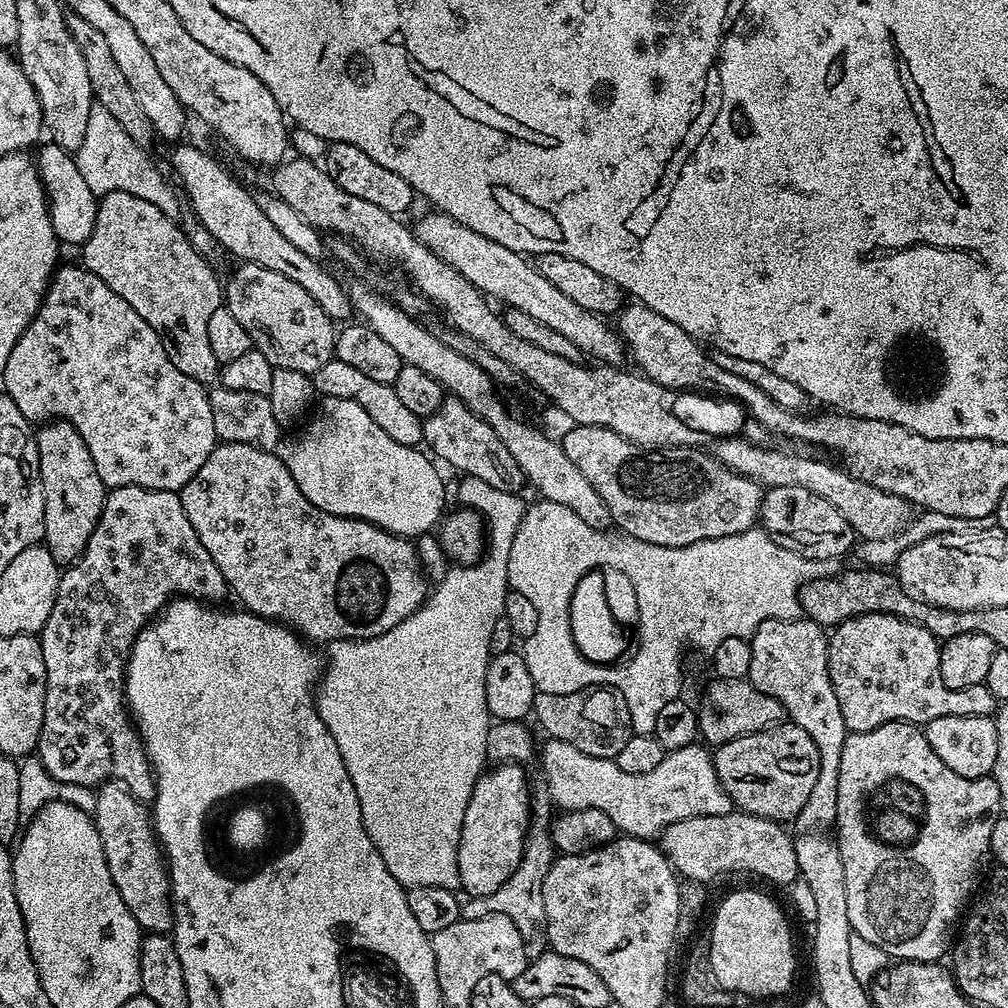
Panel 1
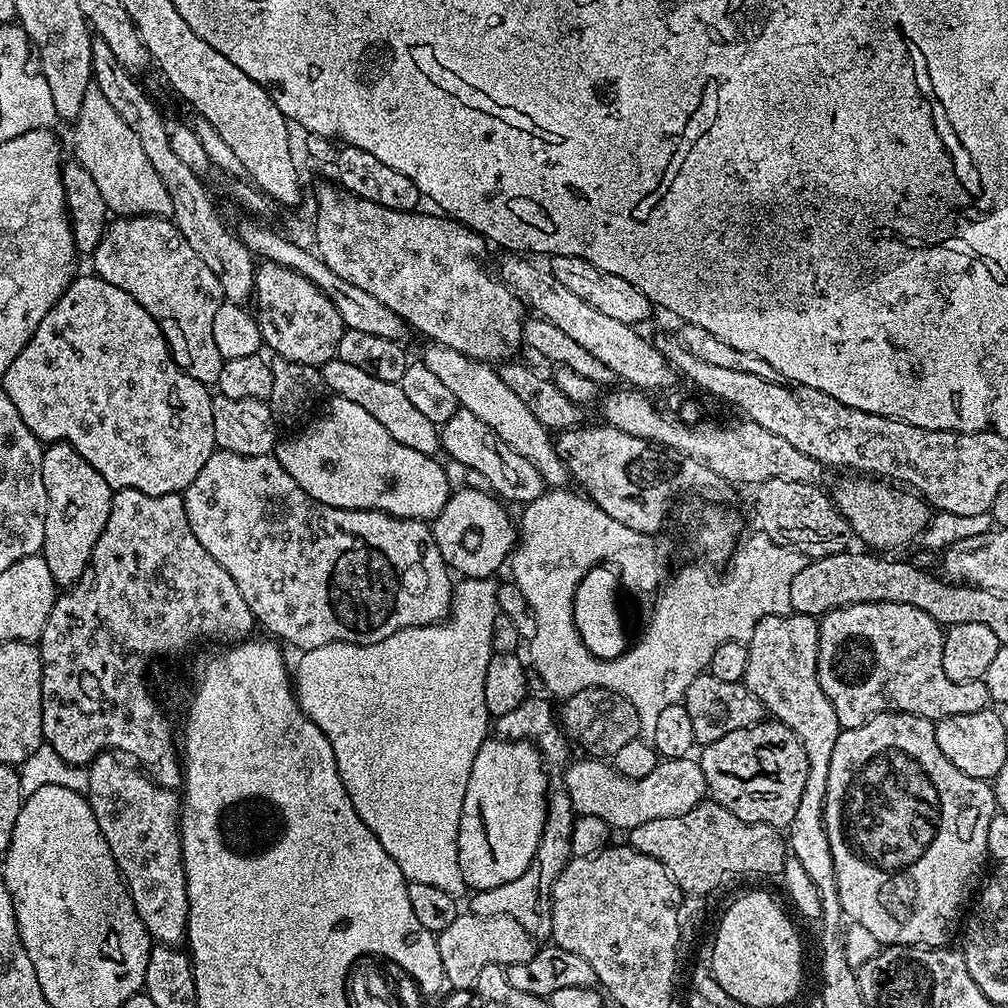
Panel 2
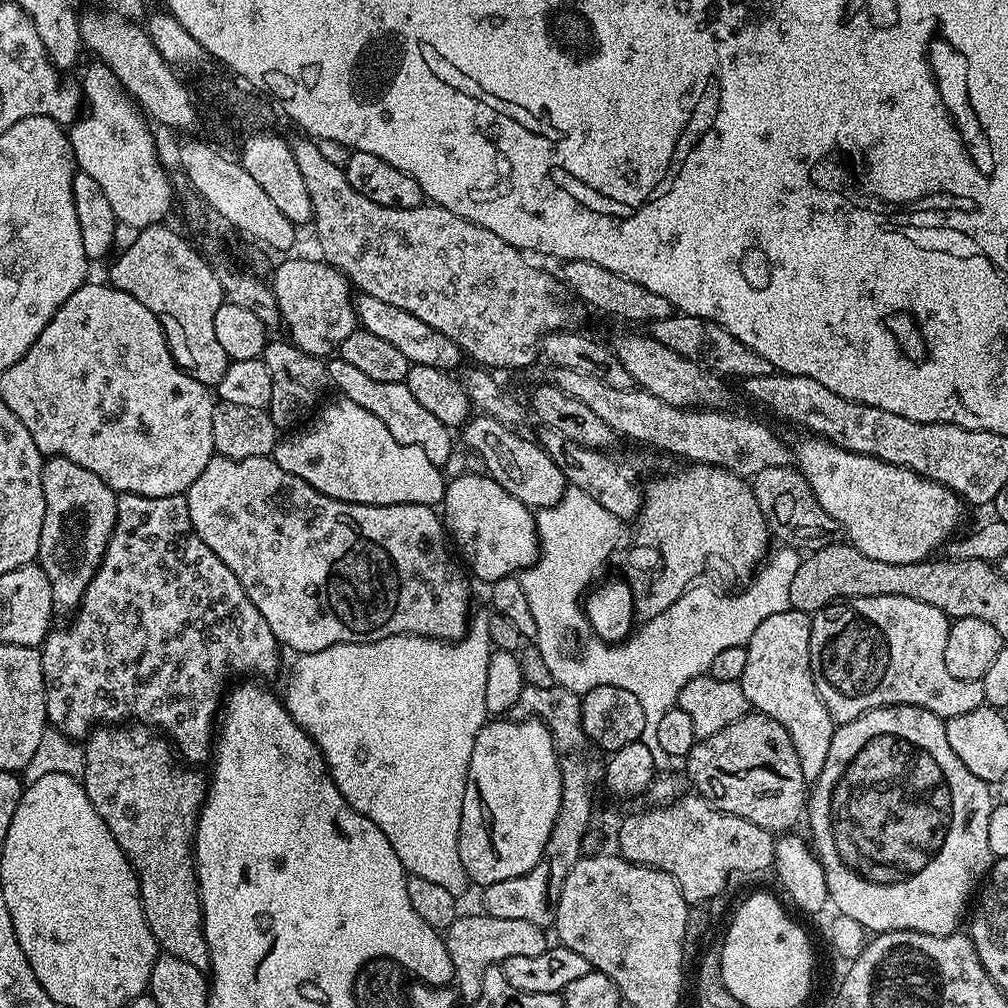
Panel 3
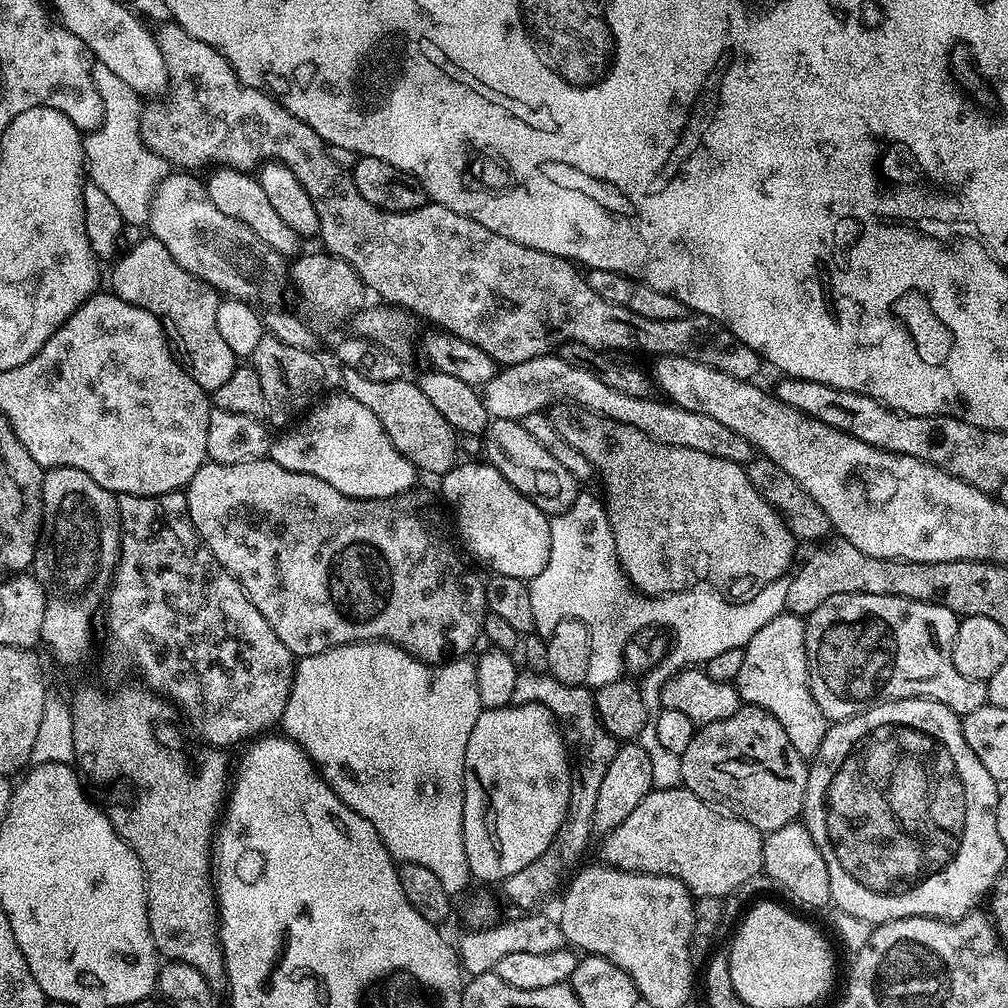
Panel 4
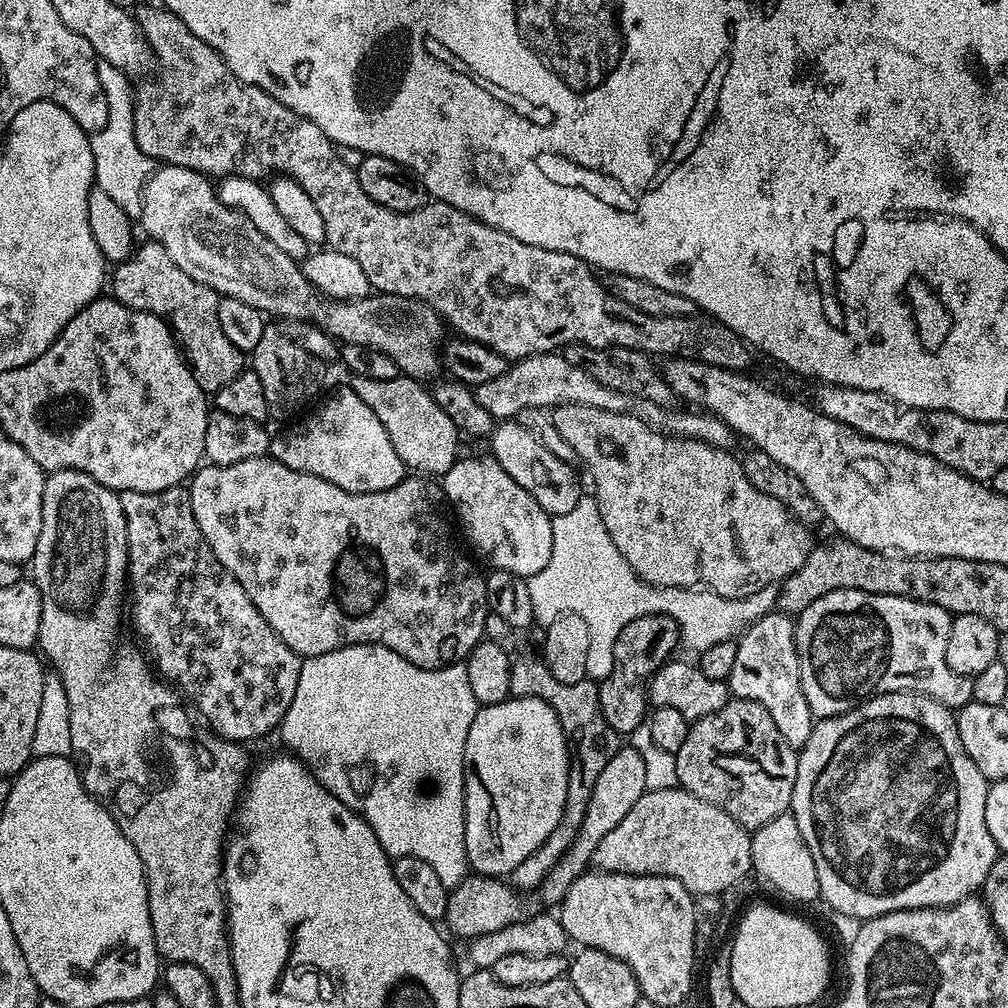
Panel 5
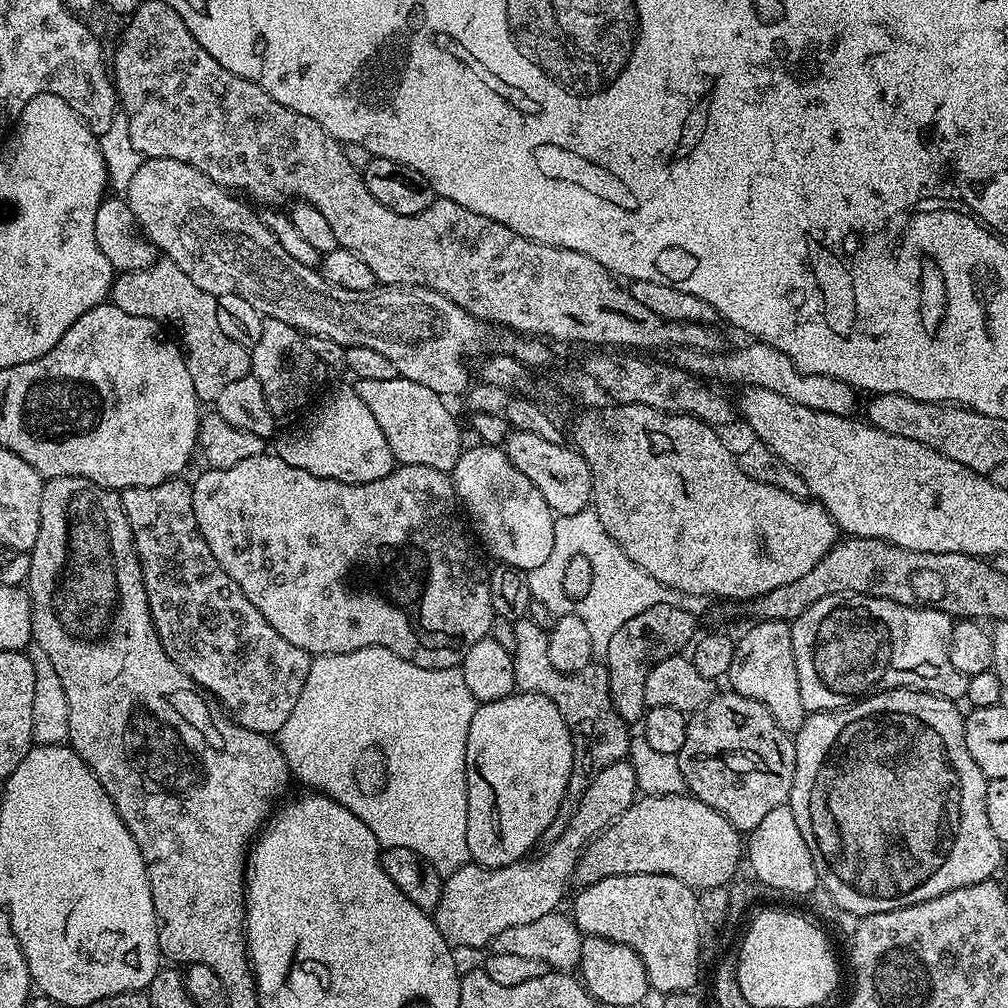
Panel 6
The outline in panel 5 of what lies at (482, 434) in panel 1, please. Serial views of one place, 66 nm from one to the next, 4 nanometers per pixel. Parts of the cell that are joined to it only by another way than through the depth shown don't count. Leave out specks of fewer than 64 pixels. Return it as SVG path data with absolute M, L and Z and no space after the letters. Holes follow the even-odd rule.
M514 418L499 421L492 430L490 442L492 459L499 462L502 470L506 470L506 474L510 474L510 478L514 478L514 482L518 482L522 490L529 492L534 502L538 502L538 506L542 506L542 510L546 510L549 516L561 516L578 506L582 489L580 480L576 477L577 469L562 458L550 454L550 450L546 450L546 446L542 446L542 442L534 438L534 434L518 426Z

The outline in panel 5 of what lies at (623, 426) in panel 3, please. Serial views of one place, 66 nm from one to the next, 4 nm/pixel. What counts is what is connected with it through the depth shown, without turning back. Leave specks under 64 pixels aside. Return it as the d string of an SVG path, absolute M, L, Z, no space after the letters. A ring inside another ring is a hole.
M545 354L527 356L524 360L515 361L498 378L490 378L486 382L475 385L474 393L479 406L488 410L497 421L510 420L527 408L558 408L562 404L589 404L598 406L598 410L611 412L631 412L642 422L659 432L667 432L670 436L681 436L698 442L706 442L712 448L731 449L732 443L738 440L731 426L704 410L684 410L688 412L672 412L671 407L663 408L654 402L645 400L633 401L626 394L618 394L618 390L610 390L602 386L586 370L578 370L578 366L570 366L563 354Z

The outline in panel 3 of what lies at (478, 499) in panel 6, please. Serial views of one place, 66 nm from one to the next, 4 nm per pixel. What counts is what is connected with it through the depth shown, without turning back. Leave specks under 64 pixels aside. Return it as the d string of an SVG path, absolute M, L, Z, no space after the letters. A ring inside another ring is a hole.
M479 475L456 476L453 480L451 477L445 483L442 519L447 535L464 555L466 568L468 563L467 571L490 586L498 578L519 574L529 568L540 556L540 539L533 509L518 502L518 498L494 477Z

